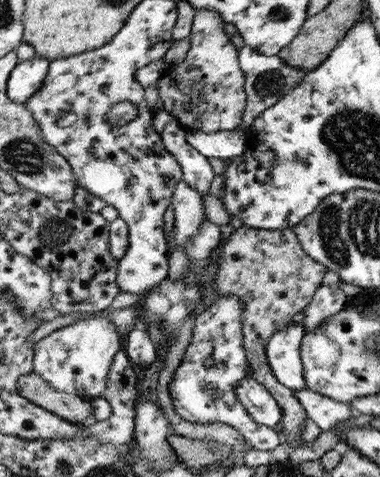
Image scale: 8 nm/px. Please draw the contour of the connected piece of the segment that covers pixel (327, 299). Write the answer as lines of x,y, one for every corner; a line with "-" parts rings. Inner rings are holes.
321,285
312,302
301,313
305,316
301,323
304,324
306,333
309,329
318,328
328,317
339,313
344,309
346,303
347,297
339,285

